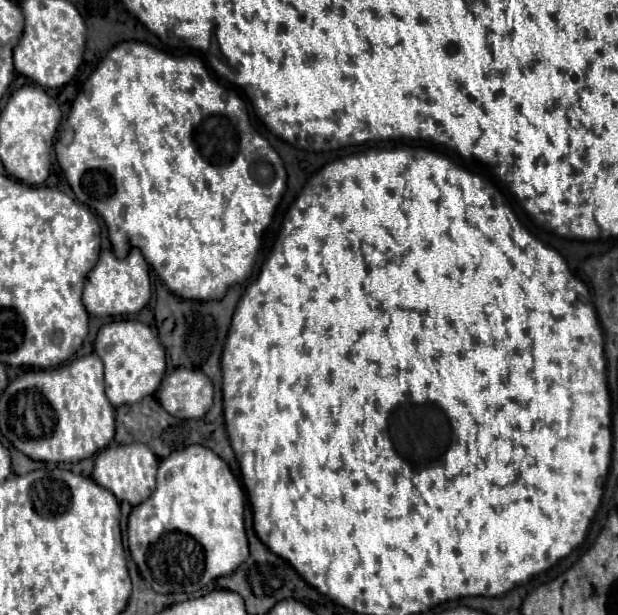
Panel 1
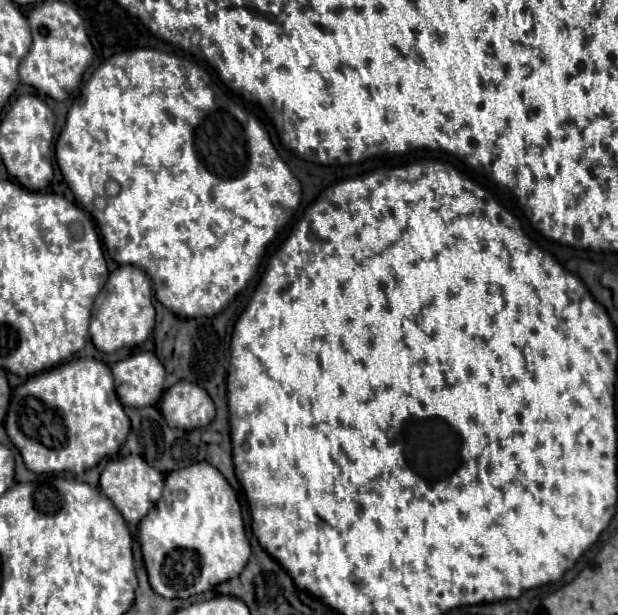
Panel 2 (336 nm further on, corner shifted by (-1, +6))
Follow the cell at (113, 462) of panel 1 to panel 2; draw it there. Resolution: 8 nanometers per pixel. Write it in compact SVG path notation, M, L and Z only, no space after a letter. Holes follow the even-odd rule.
M125 455L125 457L113 457L105 465L99 481L99 489L113 501L113 505L121 511L127 523L137 525L145 513L161 499L163 493L163 473L157 473L153 465L149 465L143 457L139 455Z

